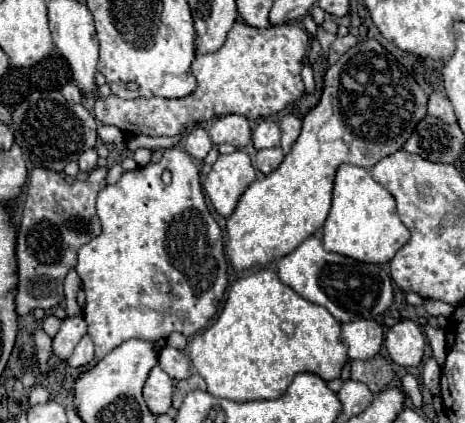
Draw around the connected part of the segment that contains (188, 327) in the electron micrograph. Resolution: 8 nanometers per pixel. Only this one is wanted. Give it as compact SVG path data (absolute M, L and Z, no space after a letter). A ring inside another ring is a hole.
M171 147L165 149L161 161L125 171L117 183L99 191L97 209L103 233L79 249L79 263L75 267L87 295L83 317L95 343L95 357L103 359L117 345L133 337L159 341L173 331L189 337L205 329L211 317L215 317L227 289L227 261L221 229L205 205L199 171L191 157L183 149ZM163 169L171 171L171 185L163 185Z

